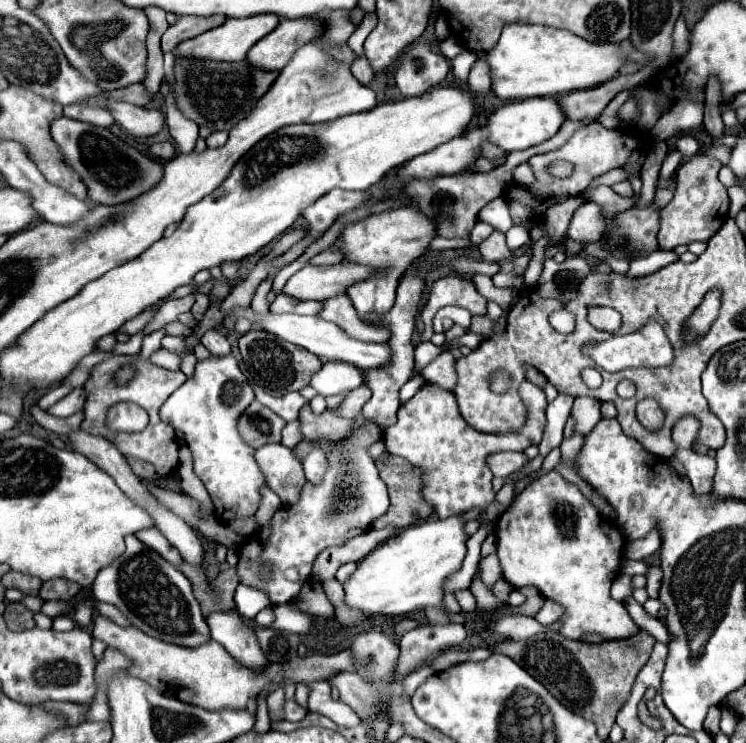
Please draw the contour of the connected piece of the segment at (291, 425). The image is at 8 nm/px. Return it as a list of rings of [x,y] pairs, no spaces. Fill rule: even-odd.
[[[294,420],[294,422],[288,422],[284,432],[282,432],[282,444],[288,446],[288,448],[294,448],[300,440],[302,440],[302,432],[300,432],[300,420]]]

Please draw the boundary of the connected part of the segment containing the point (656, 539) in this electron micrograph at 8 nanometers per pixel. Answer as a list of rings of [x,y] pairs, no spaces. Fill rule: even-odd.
[[[652,528],[650,534],[642,540],[632,540],[626,544],[626,558],[630,560],[644,560],[646,556],[654,554],[662,544],[662,536],[660,536],[660,530],[658,528]]]

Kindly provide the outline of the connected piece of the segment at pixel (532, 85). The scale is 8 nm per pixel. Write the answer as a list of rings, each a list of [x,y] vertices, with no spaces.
[[[506,24],[502,30],[502,36],[494,50],[478,54],[480,58],[488,60],[492,68],[492,92],[502,98],[534,98],[534,96],[560,96],[574,90],[588,90],[596,88],[614,76],[618,76],[618,70],[628,62],[626,54],[620,50],[620,44],[594,44],[588,40],[582,40],[580,36],[558,30],[550,26],[538,26],[538,24]]]

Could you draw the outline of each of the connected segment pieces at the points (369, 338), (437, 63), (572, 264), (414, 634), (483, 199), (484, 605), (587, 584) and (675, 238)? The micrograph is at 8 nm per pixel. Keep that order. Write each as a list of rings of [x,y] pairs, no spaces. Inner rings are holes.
[[[342,294],[338,298],[326,300],[324,308],[320,312],[320,318],[338,324],[338,328],[342,328],[344,332],[350,332],[350,336],[354,336],[356,340],[378,343],[387,343],[390,340],[390,330],[388,328],[368,326],[366,322],[362,322],[356,316],[356,310],[350,304],[350,300],[348,300],[346,294]]]
[[[414,42],[400,58],[400,66],[396,68],[396,84],[404,98],[422,96],[426,90],[440,84],[446,78],[448,70],[450,70],[450,60],[446,56],[442,56],[440,52],[434,52],[432,46],[426,42]]]
[[[572,256],[562,264],[558,262],[552,264],[552,262],[554,262],[552,258],[544,262],[544,270],[538,278],[536,288],[540,296],[556,298],[556,300],[562,300],[564,304],[576,298],[578,284],[586,278],[586,274],[590,274],[600,264],[600,262],[590,264],[582,256]]]
[[[426,624],[406,632],[400,640],[400,660],[396,674],[406,676],[414,668],[422,666],[426,660],[438,656],[440,652],[462,644],[466,638],[466,628],[462,624]]]
[[[566,120],[566,124],[562,124],[562,128],[558,130],[556,136],[552,136],[550,140],[546,140],[546,142],[542,142],[542,144],[538,144],[538,146],[532,146],[532,148],[528,148],[528,150],[510,152],[506,164],[502,164],[500,168],[496,168],[496,170],[492,170],[492,172],[486,172],[486,174],[460,172],[460,174],[454,174],[454,176],[420,178],[420,180],[412,180],[412,182],[406,186],[404,192],[410,194],[412,198],[416,198],[416,206],[434,220],[440,236],[444,236],[444,238],[468,236],[470,230],[472,230],[472,226],[476,224],[476,216],[478,216],[478,212],[484,208],[484,204],[504,194],[504,188],[508,188],[508,184],[512,182],[512,170],[514,170],[518,164],[528,162],[528,158],[534,156],[534,154],[544,154],[544,152],[550,152],[550,150],[560,148],[560,146],[566,144],[566,140],[574,134],[574,130],[580,128],[580,126],[582,126],[580,122]]]
[[[474,578],[469,587],[474,594],[477,601],[477,609],[490,611],[496,609],[502,604],[493,594],[491,588],[488,588],[481,580],[481,578]]]
[[[548,472],[538,480],[532,480],[530,486],[516,498],[514,506],[508,508],[498,520],[498,560],[504,570],[504,580],[514,588],[534,586],[548,600],[560,604],[564,614],[560,616],[558,632],[568,640],[580,640],[584,632],[598,632],[608,640],[630,638],[638,632],[636,622],[630,618],[626,606],[610,596],[610,586],[618,576],[624,541],[620,529],[612,521],[601,521],[597,509],[582,500],[582,492],[576,484],[566,482],[558,472]]]
[[[696,154],[684,162],[676,172],[676,192],[668,206],[660,210],[660,230],[658,244],[664,250],[674,250],[678,244],[690,244],[694,240],[708,242],[724,224],[728,214],[729,197],[726,188],[718,180],[718,170],[722,164],[704,154]]]

